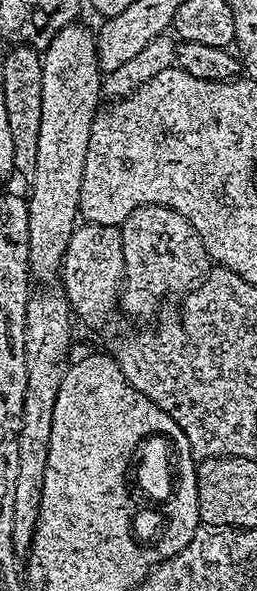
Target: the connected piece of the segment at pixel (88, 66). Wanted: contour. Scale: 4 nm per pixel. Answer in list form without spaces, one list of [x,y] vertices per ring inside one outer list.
[[[80,22],[58,27],[55,37],[41,55],[43,69],[43,113],[39,113],[39,145],[35,149],[35,165],[31,168],[33,188],[27,194],[29,204],[29,269],[37,281],[49,281],[61,270],[67,241],[79,219],[79,189],[83,185],[83,165],[87,145],[91,141],[91,125],[103,103],[101,80],[103,72],[97,60],[97,41],[94,32],[81,27]]]

